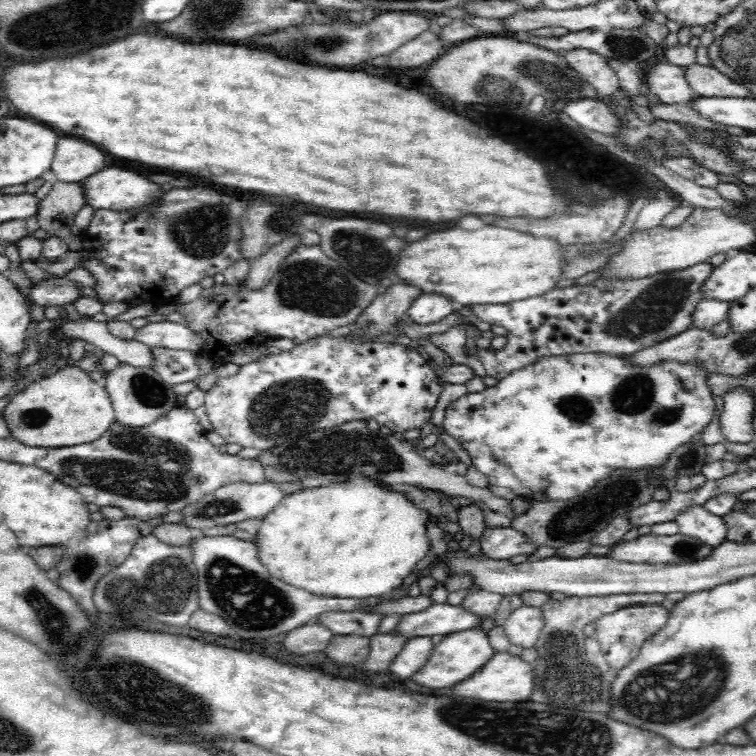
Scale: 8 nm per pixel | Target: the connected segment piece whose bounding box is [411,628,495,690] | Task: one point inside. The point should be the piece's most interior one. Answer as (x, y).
(459, 655)

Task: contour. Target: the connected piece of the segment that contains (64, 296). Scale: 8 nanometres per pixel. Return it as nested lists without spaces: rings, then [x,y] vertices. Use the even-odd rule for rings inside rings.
[[[50,276],[49,279],[42,279],[34,283],[31,287],[30,296],[38,306],[62,306],[63,304],[73,303],[80,297],[79,288],[81,284],[66,280],[65,277],[59,278]]]

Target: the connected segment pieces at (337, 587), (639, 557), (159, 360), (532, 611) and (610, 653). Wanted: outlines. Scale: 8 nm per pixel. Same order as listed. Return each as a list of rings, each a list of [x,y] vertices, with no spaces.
[[[354,476],[346,482],[336,482],[332,486],[322,486],[322,488],[305,488],[296,494],[286,495],[278,506],[275,506],[268,514],[262,518],[262,525],[255,535],[255,542],[258,543],[260,559],[264,558],[263,565],[271,574],[276,574],[276,578],[282,578],[284,582],[292,582],[292,586],[300,586],[302,590],[312,590],[312,594],[332,594],[332,598],[372,598],[373,595],[388,594],[389,591],[399,588],[406,576],[412,572],[414,564],[428,552],[430,542],[426,538],[426,522],[428,522],[428,512],[424,512],[424,505],[416,505],[414,499],[404,498],[400,492],[392,492],[382,488],[378,482]]]
[[[678,531],[674,535],[655,535],[651,532],[630,541],[613,544],[605,556],[637,565],[682,565],[702,561],[711,556],[714,550],[716,546]]]
[[[162,347],[150,348],[154,357],[156,371],[168,384],[184,384],[198,379],[198,364],[196,358],[199,354],[185,350],[177,351]]]
[[[520,606],[504,624],[504,633],[511,645],[530,648],[537,642],[544,622],[540,607]]]
[[[635,605],[620,607],[613,614],[605,615],[596,622],[594,637],[600,645],[602,654],[610,668],[618,671],[630,665],[638,656],[643,643],[662,630],[671,617],[671,612],[660,605]]]

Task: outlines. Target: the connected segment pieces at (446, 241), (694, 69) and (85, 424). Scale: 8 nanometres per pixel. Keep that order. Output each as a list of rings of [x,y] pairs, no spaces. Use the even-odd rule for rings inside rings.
[[[484,226],[472,232],[462,228],[434,232],[402,248],[396,266],[396,281],[411,284],[424,294],[445,294],[458,307],[470,307],[473,303],[503,305],[540,296],[562,280],[566,265],[562,257],[564,243],[544,240],[546,236],[532,238],[496,226]]]
[[[692,63],[683,67],[683,73],[691,92],[696,97],[750,97],[749,88],[732,82],[714,67]]]
[[[66,365],[56,373],[30,383],[8,401],[1,415],[14,440],[26,446],[56,448],[94,442],[115,422],[106,387],[98,385],[76,365]]]

